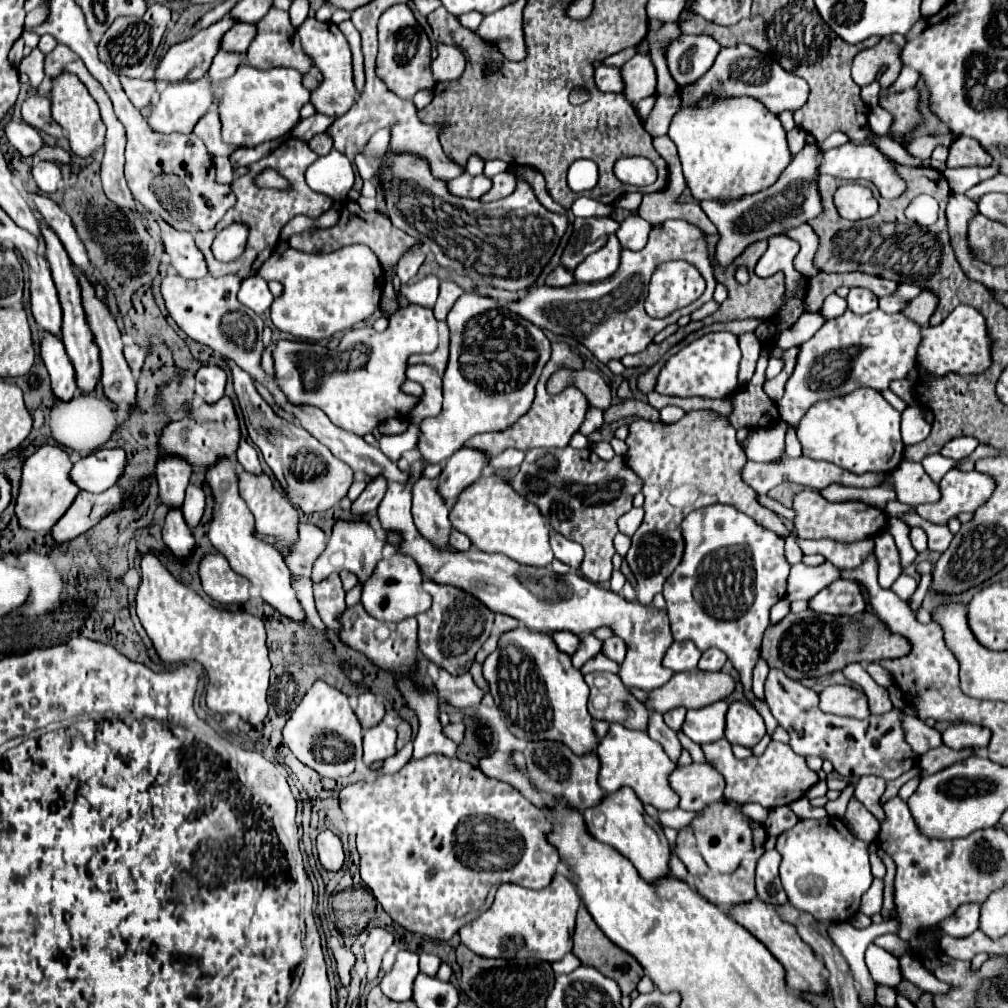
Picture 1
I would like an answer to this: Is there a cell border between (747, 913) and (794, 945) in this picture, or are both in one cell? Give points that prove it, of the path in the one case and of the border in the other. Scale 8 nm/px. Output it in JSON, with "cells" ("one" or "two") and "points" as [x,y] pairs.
{"cells":"one","points":[[768,937]]}

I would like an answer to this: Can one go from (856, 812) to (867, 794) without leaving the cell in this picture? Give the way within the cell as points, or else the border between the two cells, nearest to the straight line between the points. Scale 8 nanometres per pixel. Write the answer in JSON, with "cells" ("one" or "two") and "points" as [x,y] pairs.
{"cells":"two","points":[[854,795],[860,802],[862,802],[862,804],[864,804],[864,806],[866,806],[866,808],[875,816],[875,818],[878,821],[880,821]]}

